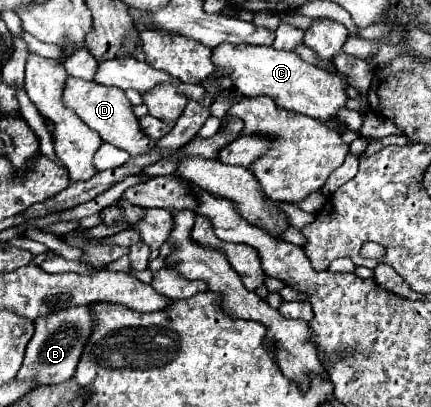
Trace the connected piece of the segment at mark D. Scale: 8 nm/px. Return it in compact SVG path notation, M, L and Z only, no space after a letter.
M68 76L68 82L64 84L64 106L74 110L94 132L100 134L104 142L126 150L130 156L146 154L152 146L156 146L156 142L146 138L144 132L140 130L138 118L132 114L132 104L126 98L124 90L120 88L100 86L98 82L88 82L82 78Z

